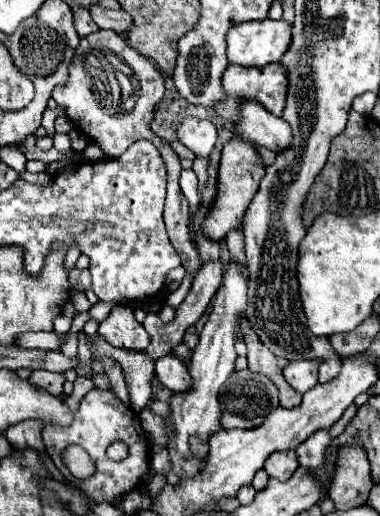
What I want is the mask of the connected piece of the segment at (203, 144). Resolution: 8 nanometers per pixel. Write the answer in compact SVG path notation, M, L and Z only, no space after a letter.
M184 116L176 128L178 142L196 152L200 158L206 158L216 142L216 128L210 120L200 120L194 116Z

